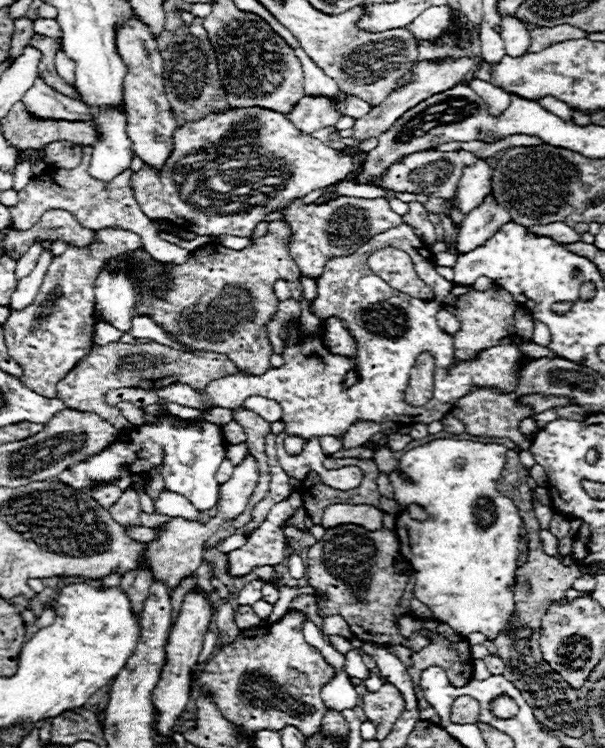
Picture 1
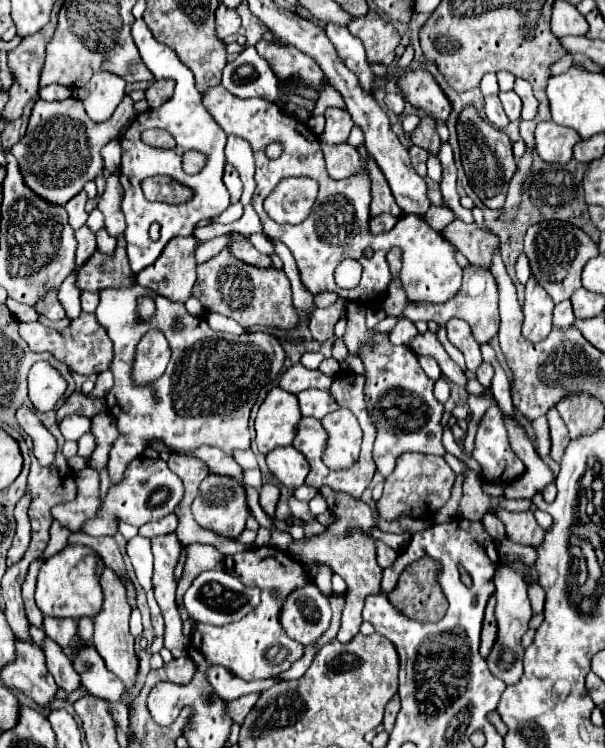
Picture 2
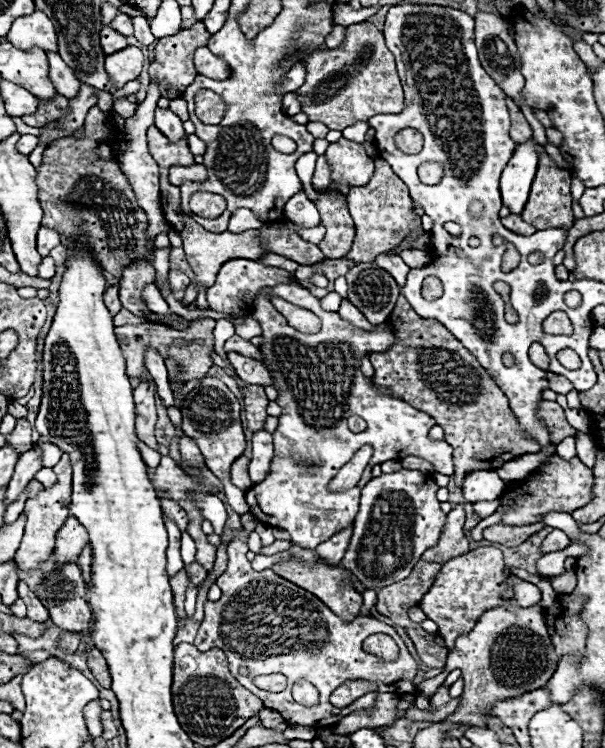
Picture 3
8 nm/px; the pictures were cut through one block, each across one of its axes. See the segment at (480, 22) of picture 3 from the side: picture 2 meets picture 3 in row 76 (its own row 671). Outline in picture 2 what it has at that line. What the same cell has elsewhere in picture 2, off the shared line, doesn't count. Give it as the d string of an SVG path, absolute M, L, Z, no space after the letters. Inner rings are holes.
M498 566L496 574L494 574L494 584L496 584L496 598L498 598L498 604L496 604L498 642L496 642L494 650L490 652L490 656L486 660L488 660L490 670L498 678L502 678L506 684L514 684L522 676L522 656L524 656L524 650L520 646L520 638L528 630L528 622L532 618L532 606L530 606L530 600L528 600L528 594L526 594L524 578L518 572L514 572L512 568Z

